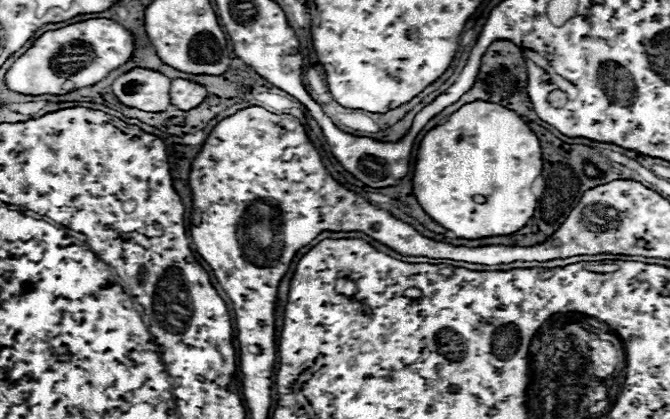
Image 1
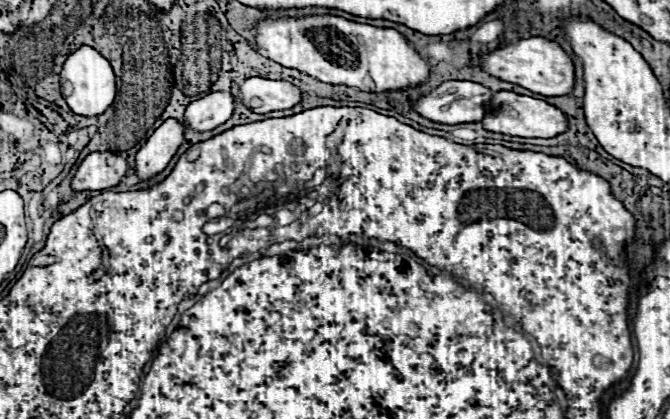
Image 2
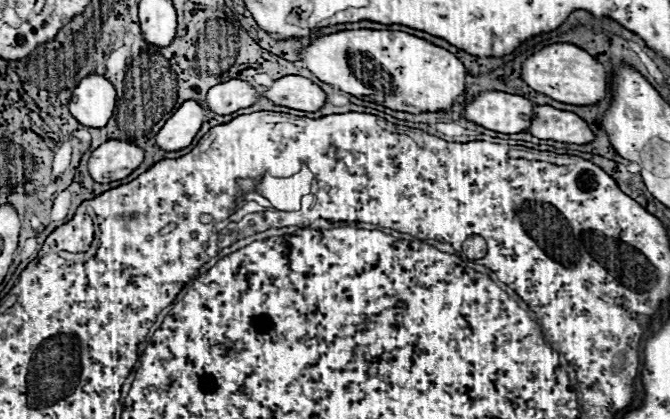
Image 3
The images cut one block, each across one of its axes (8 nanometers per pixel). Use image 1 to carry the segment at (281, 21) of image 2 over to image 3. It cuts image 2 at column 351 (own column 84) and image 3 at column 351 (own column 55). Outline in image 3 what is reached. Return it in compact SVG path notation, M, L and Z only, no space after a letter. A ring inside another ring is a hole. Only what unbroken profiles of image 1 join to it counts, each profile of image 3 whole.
M344 30L336 34L328 34L316 38L308 48L300 52L306 68L326 84L338 86L342 92L348 92L362 100L378 102L386 108L398 112L442 112L452 108L468 88L466 84L466 68L464 64L448 50L434 46L422 38L416 38L406 32L392 32L392 30Z

